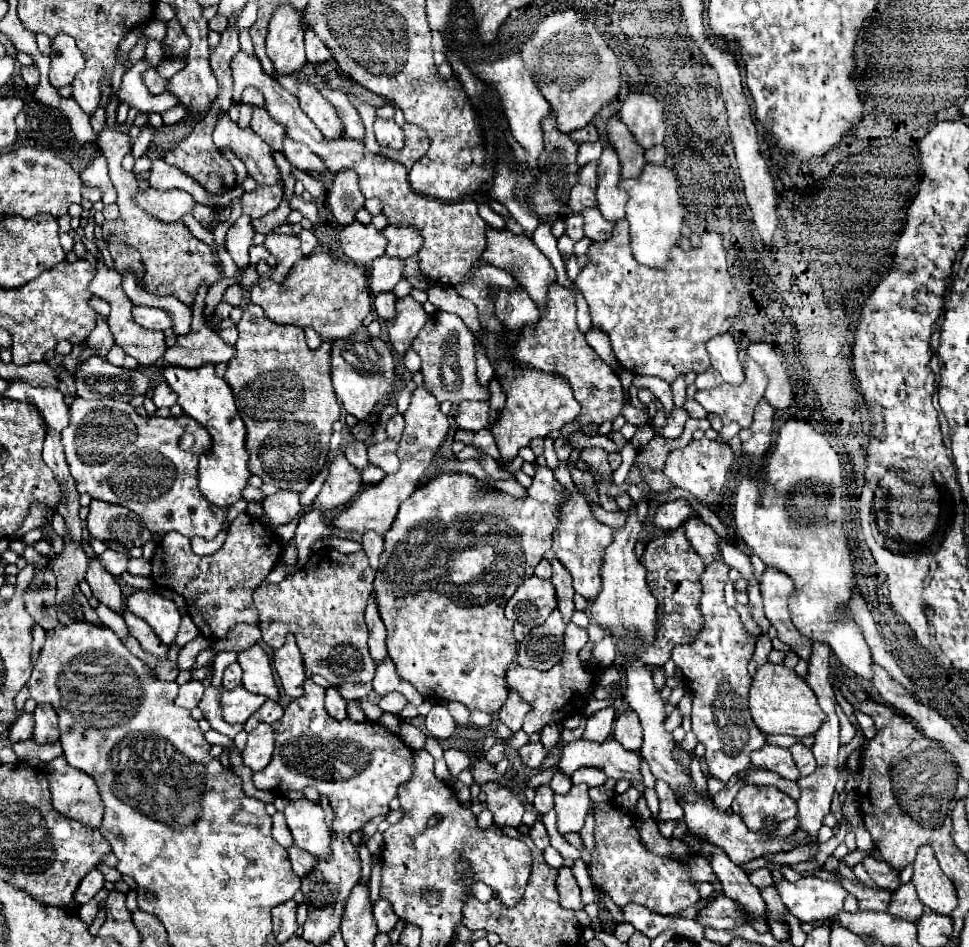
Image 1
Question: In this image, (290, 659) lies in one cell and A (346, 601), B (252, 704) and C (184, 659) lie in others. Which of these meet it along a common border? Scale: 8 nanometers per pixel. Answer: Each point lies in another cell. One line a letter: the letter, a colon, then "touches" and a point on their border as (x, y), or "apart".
A: touches (297, 647)
B: apart
C: apart

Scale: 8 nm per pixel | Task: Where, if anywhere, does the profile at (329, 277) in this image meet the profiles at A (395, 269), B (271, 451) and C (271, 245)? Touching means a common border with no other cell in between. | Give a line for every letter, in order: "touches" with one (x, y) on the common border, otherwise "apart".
A: touches (368, 282)
B: touches (271, 319)
C: touches (287, 272)

